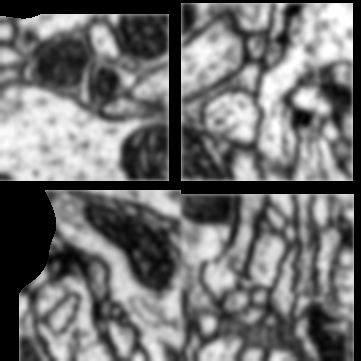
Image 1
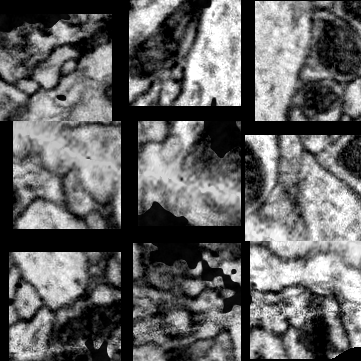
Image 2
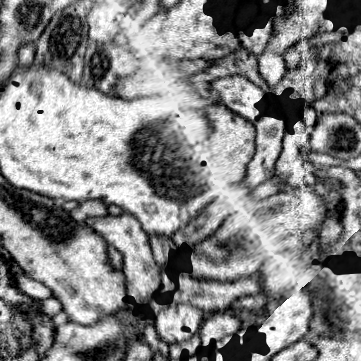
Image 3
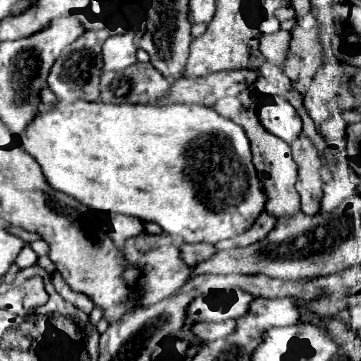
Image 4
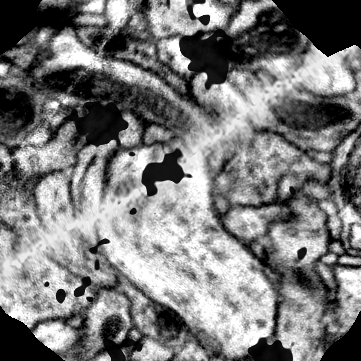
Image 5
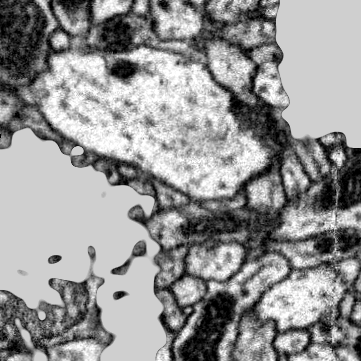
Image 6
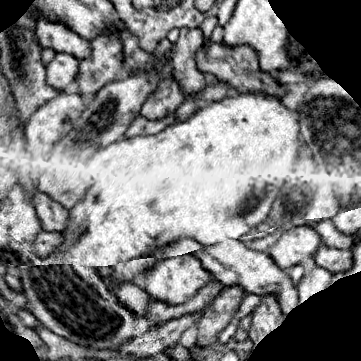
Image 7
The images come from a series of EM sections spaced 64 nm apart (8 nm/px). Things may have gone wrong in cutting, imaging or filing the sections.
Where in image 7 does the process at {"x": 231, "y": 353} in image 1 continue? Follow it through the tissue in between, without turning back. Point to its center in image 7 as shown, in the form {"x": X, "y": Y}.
{"x": 49, "y": 122}

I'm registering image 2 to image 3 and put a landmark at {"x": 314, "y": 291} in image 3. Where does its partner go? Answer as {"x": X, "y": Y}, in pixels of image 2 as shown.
{"x": 86, "y": 315}

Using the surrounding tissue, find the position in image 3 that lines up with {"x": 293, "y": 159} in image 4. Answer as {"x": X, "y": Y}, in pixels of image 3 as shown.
{"x": 259, "y": 140}

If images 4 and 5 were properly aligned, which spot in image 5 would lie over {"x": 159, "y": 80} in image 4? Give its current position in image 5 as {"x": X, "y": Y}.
{"x": 130, "y": 304}

